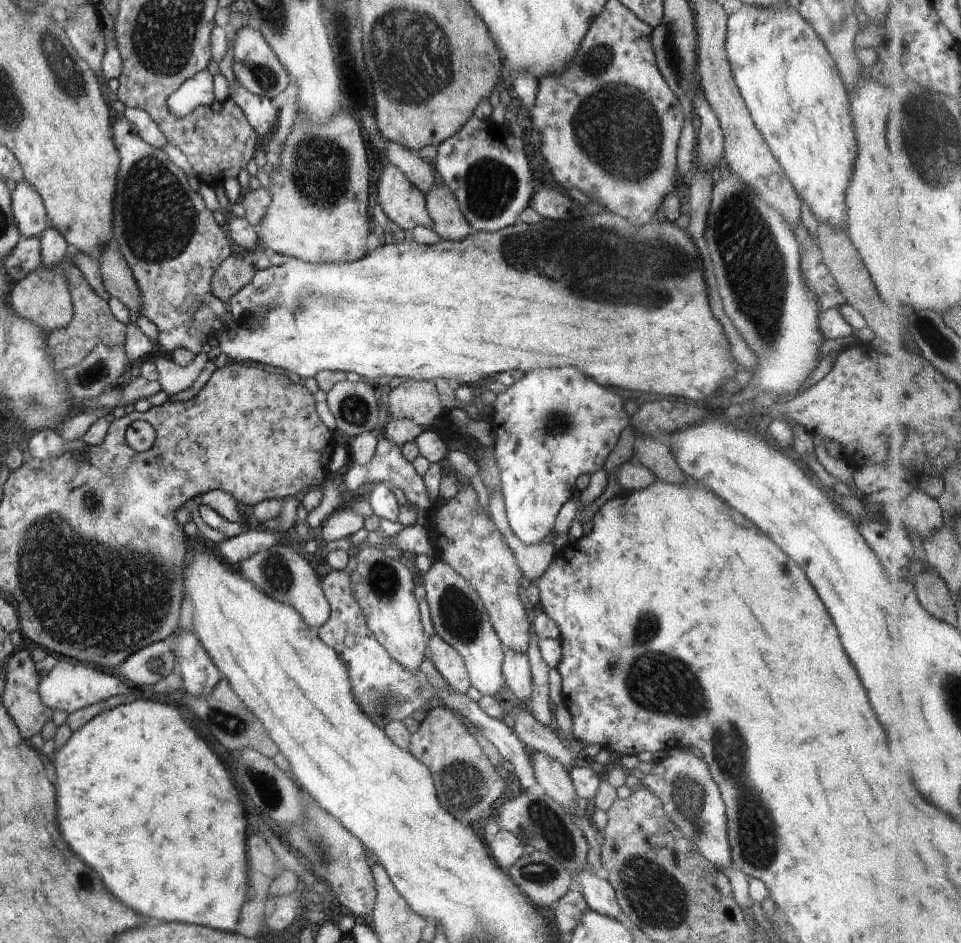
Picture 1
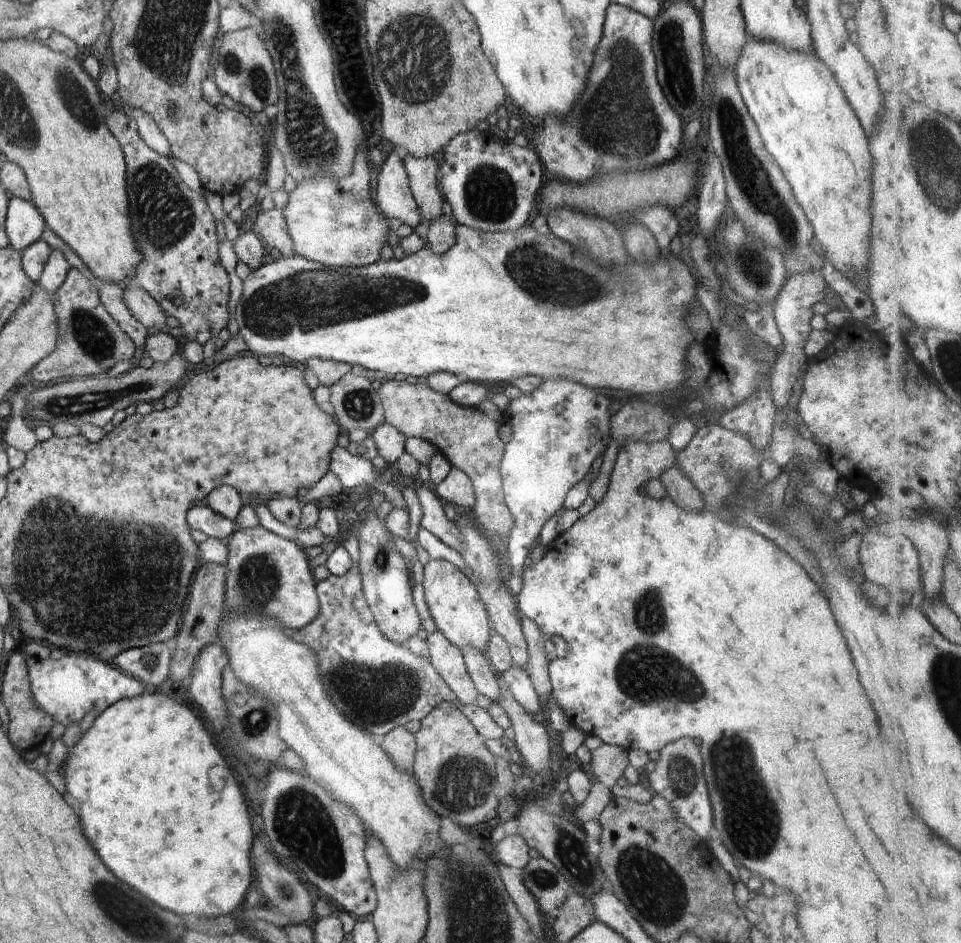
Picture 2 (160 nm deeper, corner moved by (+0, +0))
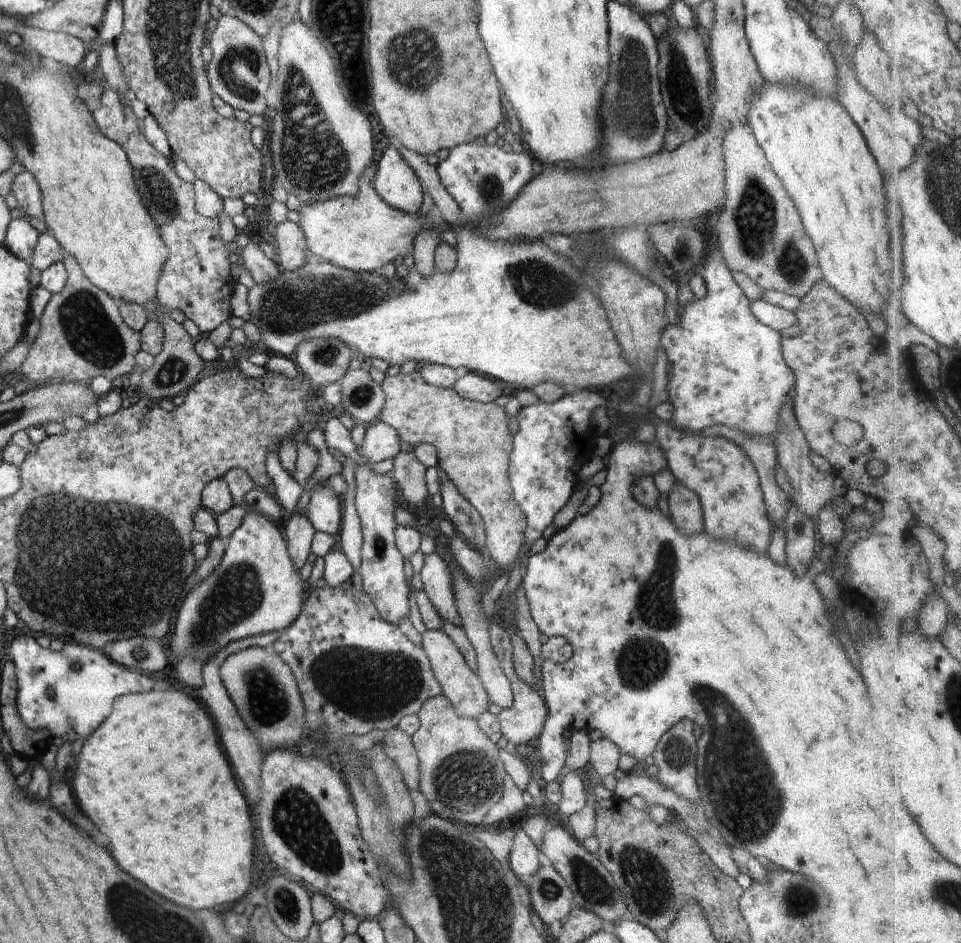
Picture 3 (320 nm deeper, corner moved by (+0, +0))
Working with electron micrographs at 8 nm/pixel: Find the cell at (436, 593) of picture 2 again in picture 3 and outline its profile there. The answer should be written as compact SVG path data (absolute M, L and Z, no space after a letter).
M436 552L423 555L421 570L423 590L442 619L461 627L461 618L455 607L451 572L447 562Z

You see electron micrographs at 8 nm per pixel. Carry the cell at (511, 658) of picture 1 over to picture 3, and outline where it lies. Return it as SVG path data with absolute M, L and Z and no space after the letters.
M516 680L511 683L513 703L497 714L501 733L510 747L518 744L535 744L543 732L549 716L546 702L539 689Z

